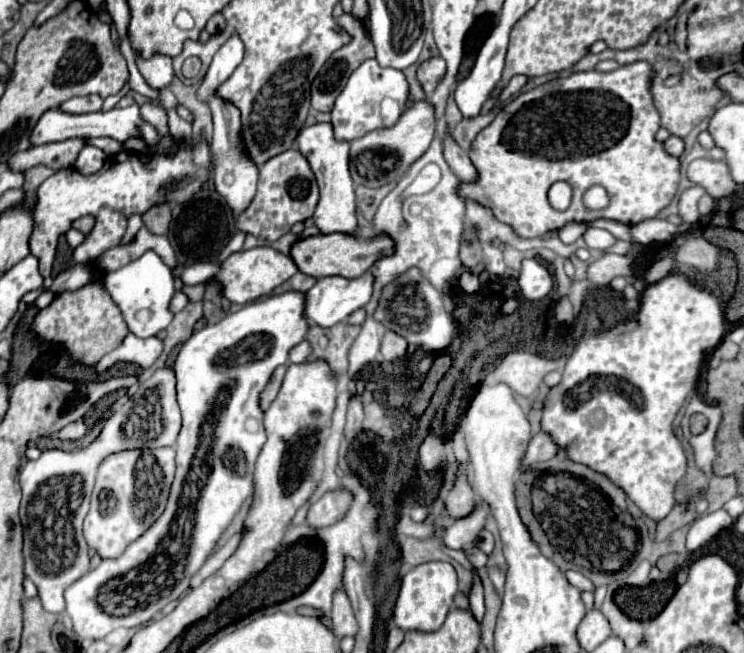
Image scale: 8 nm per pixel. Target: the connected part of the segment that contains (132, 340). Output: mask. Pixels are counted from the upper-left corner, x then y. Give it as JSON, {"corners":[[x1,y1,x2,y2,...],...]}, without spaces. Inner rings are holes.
{"corners":[[128,333,126,339,120,343,120,347,116,347,112,353,108,353,106,357,100,359,100,363,96,365,96,373,98,375,106,373,116,361,128,361,128,363,140,365,142,369,148,369,156,363,162,349,164,349,164,343,158,337,140,339,140,337,134,337,132,333]]}

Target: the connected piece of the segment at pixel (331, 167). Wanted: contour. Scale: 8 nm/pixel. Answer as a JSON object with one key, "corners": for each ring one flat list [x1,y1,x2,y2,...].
{"corners":[[314,123,314,125,302,127,302,133,298,133,296,137,296,145,298,145,298,151,308,159,320,187,320,201,312,215,320,233,356,233,358,229,356,195,354,195,354,181,348,171,350,143,336,141,334,135,330,133,330,127,326,127,326,123]]}

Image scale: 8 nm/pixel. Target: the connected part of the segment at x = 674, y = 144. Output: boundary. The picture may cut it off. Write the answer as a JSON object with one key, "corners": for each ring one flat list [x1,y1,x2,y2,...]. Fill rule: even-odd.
{"corners":[[668,137,666,141,664,141,664,149,666,149,666,153,670,153,670,155,674,155,674,157,678,157,682,151,684,151,684,141,680,139,680,137]]}

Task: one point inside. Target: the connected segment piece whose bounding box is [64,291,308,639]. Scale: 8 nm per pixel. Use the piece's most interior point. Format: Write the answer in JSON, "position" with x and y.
{"position":[235,358]}

